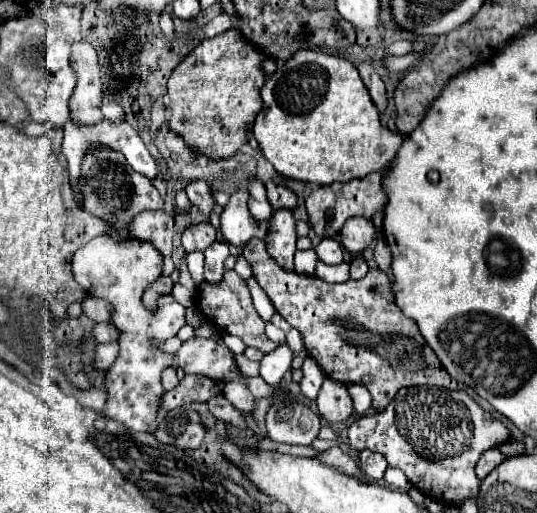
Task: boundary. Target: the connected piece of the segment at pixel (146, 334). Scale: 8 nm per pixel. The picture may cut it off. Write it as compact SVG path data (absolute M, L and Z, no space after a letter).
M94 238L76 250L72 258L72 274L74 280L86 290L86 294L108 300L112 304L110 322L120 332L120 354L106 370L104 378L108 392L106 416L126 424L132 432L146 432L148 426L156 420L160 398L164 394L160 374L164 368L174 366L174 356L164 354L160 344L168 338L174 338L186 324L186 308L180 306L172 296L160 296L156 310L148 310L142 302L144 290L162 274L162 254L152 246L150 240L116 242L112 238Z

